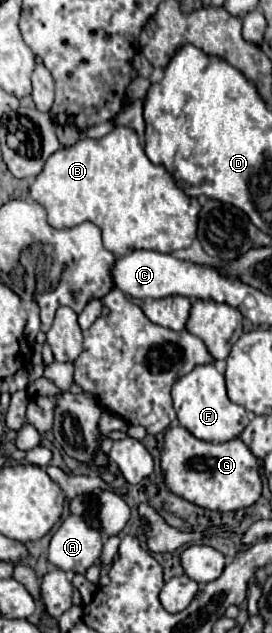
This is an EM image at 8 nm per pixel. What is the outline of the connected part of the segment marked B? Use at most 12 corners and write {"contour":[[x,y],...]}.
{"contour":[[131,127],[47,159],[29,195],[105,249],[187,249],[195,197]]}

